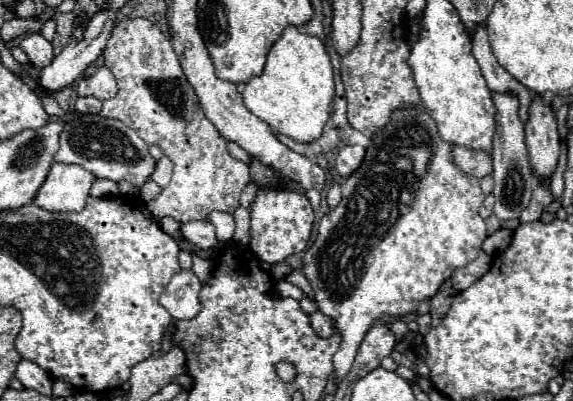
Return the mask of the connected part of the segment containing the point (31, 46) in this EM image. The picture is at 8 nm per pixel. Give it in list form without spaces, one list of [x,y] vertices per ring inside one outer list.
[[[39,32],[25,36],[19,46],[25,50],[25,54],[29,56],[29,60],[31,60],[33,64],[37,64],[37,68],[49,66],[49,64],[53,62],[53,58],[55,58],[55,56],[53,56],[53,46],[51,46],[51,42],[45,40]]]

